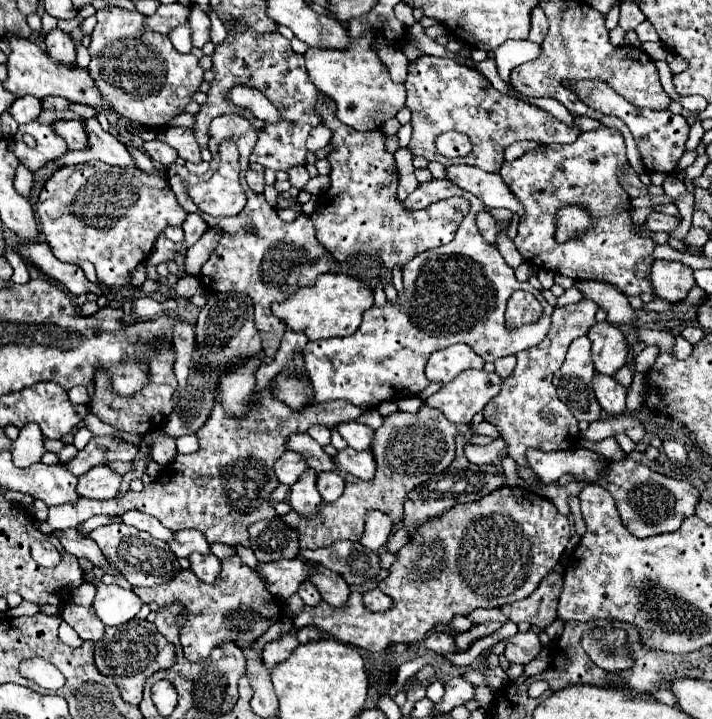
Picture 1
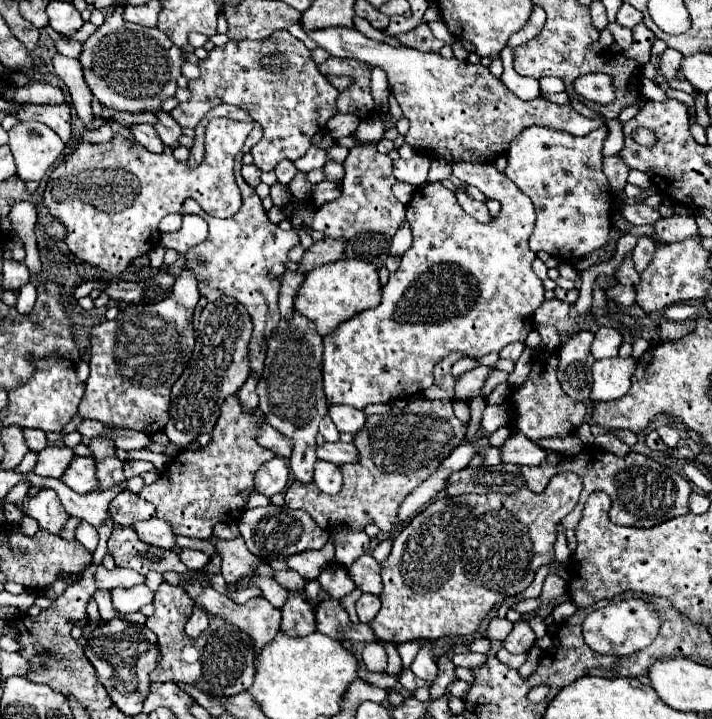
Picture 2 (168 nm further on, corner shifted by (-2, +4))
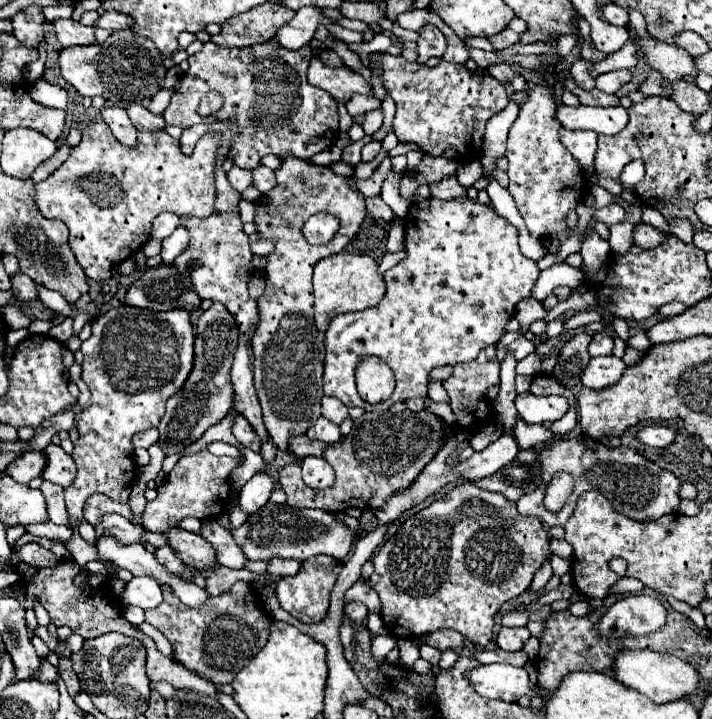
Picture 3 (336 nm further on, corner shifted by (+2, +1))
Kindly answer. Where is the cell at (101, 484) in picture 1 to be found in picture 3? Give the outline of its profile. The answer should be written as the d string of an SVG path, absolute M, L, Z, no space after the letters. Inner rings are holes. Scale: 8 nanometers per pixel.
M49 443L43 453L47 453L47 469L43 469L43 479L57 483L61 487L71 485L77 473L71 455L67 455L61 449L61 445L53 445L53 443Z

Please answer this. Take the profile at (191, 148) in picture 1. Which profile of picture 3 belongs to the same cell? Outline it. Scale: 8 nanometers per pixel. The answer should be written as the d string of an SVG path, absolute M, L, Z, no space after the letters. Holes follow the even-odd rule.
M131 103L125 111L137 131L161 131L165 127L163 117L149 113L141 103Z

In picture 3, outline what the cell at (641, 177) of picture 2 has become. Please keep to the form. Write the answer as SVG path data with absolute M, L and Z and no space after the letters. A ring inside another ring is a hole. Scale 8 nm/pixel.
M637 159L637 161L631 161L623 173L621 173L621 181L623 181L623 193L621 197L629 203L639 203L639 197L635 195L633 187L645 177L645 167L643 167L643 161Z

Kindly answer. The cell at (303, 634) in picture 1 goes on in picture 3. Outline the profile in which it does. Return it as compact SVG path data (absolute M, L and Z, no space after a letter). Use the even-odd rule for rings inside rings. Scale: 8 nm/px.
M359 579L359 581L345 593L345 603L347 603L347 601L360 601L366 605L369 612L381 614L379 595L375 593L375 589L373 589L365 579Z

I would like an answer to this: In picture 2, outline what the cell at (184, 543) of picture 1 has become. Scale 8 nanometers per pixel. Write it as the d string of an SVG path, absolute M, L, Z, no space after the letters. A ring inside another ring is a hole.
M151 518L149 522L135 522L133 530L137 532L143 542L161 546L161 548L175 548L175 532L171 530L169 522L163 522L159 518Z

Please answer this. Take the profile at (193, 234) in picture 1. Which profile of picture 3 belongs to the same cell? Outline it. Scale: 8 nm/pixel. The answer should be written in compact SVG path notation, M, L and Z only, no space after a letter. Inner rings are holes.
M177 227L167 239L163 239L163 249L161 249L161 259L163 263L173 263L173 259L183 253L189 245L189 233L185 227Z

